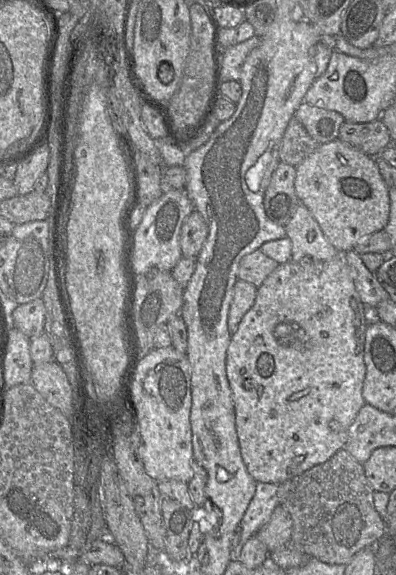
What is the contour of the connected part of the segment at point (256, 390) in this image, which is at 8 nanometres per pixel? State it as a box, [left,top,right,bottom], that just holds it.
[226,252,368,485]

